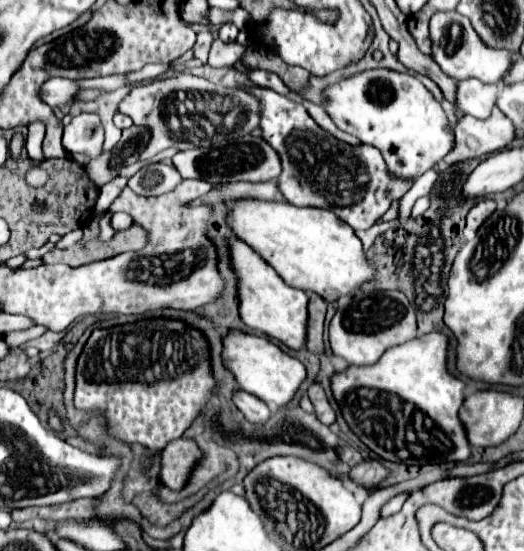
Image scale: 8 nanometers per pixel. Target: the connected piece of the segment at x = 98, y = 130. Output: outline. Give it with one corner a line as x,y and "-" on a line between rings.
78,114
68,126
64,126
62,146
70,154
86,152
90,159
97,158
102,153
103,142
104,129
98,114

